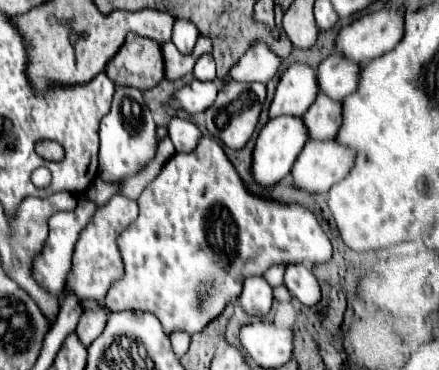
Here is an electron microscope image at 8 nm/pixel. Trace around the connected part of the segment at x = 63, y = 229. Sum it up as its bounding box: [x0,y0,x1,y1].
[32,200,96,296]

